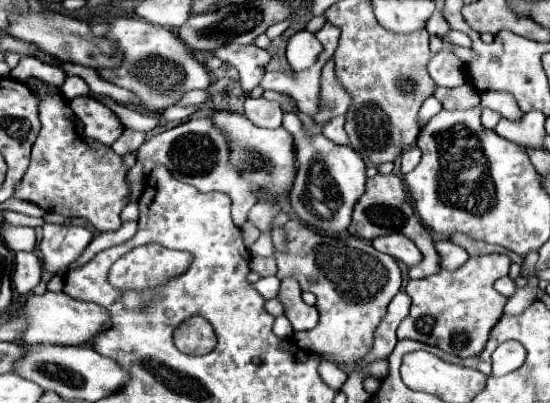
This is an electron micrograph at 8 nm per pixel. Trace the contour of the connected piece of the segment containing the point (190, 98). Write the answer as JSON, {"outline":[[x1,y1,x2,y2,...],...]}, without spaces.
{"outline":[[188,91,184,97,182,97,182,105,202,105,208,101,208,91]]}

